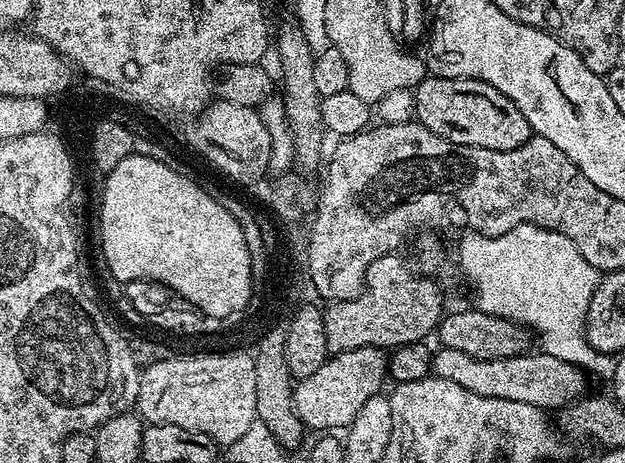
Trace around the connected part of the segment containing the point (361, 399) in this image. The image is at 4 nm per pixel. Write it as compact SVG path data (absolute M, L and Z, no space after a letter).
M379 346L354 348L333 353L327 362L311 376L299 379L295 383L292 395L294 408L309 431L332 432L335 426L346 428L358 416L362 404L370 400L370 396L381 393L385 389L384 382L388 378L389 355Z

